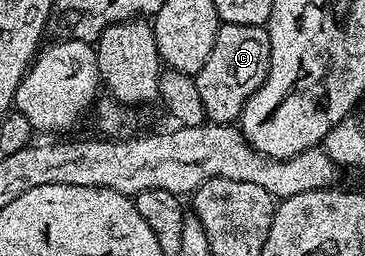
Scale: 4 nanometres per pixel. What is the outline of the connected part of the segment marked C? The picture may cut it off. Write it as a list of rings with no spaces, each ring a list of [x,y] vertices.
[[[219,24],[212,55],[208,55],[208,63],[194,77],[207,122],[215,125],[237,122],[250,96],[266,81],[269,70],[270,35],[263,26]]]

